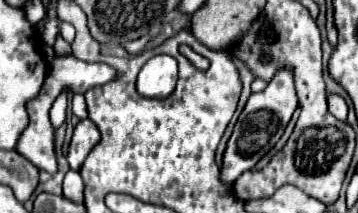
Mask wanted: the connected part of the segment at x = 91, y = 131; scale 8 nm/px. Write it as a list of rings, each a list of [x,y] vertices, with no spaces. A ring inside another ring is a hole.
[[[90,118],[80,120],[78,126],[74,128],[74,136],[68,148],[68,164],[72,170],[80,170],[80,166],[84,164],[86,156],[90,154],[90,150],[98,140],[100,140],[100,132],[96,124]]]

